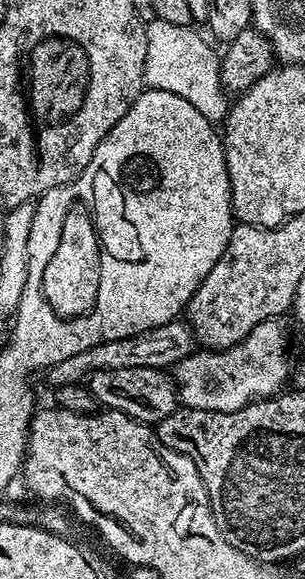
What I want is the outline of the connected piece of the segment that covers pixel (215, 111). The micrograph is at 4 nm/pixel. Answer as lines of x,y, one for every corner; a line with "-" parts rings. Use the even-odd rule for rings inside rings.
153,20
146,27
145,84
151,89
172,91
180,99
188,99
204,119
212,123
225,122
228,94
222,88
222,63
219,54
190,25
177,25

